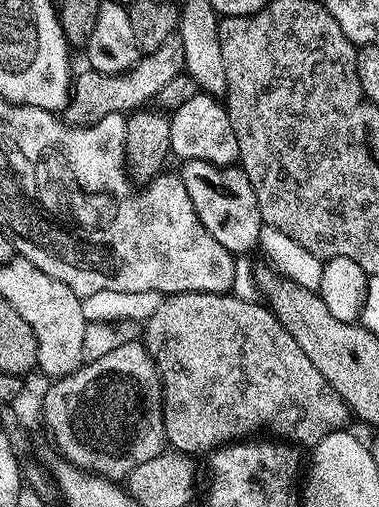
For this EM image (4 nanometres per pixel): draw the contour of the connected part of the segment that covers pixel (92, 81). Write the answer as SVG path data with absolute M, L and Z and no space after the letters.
M172 35L165 39L165 43L161 43L161 47L157 47L157 51L140 56L139 62L125 73L99 73L93 68L84 68L84 73L74 74L67 103L61 113L62 120L80 129L105 119L105 115L126 115L142 109L148 103L154 102L159 92L172 79L177 79L179 73L184 72L184 59L185 51L181 47L181 39Z

